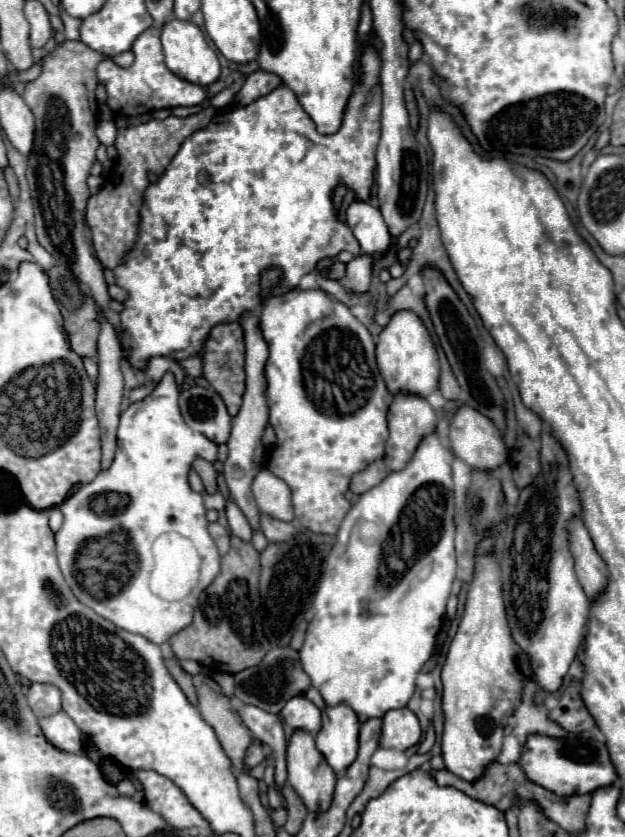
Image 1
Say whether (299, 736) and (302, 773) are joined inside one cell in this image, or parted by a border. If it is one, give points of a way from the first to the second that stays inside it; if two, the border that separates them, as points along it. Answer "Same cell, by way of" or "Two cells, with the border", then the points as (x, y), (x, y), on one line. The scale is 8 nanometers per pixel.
Same cell, by way of (299, 755)

